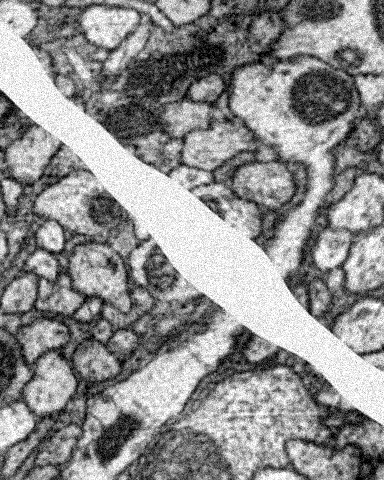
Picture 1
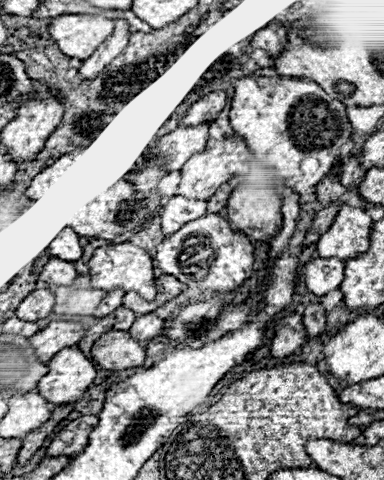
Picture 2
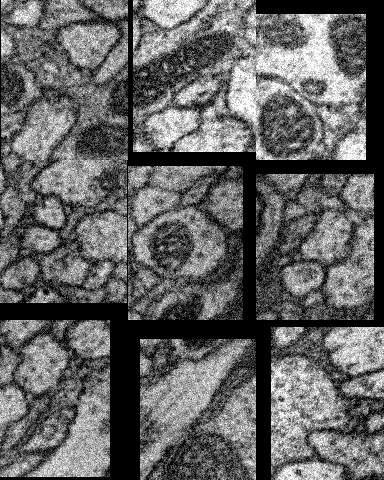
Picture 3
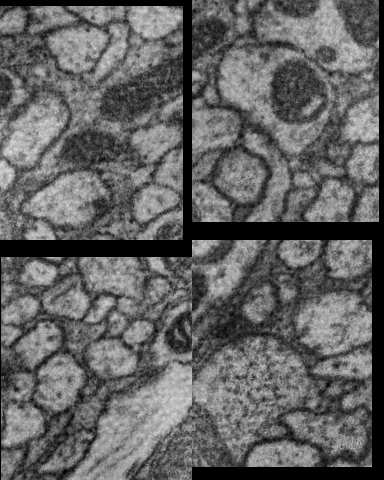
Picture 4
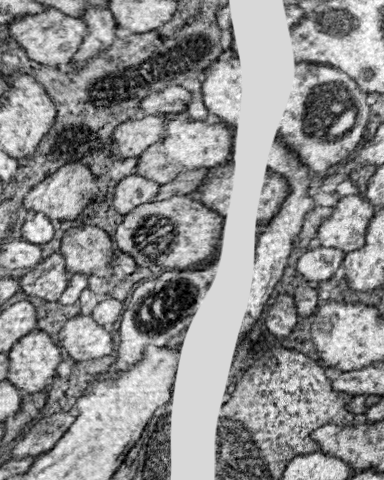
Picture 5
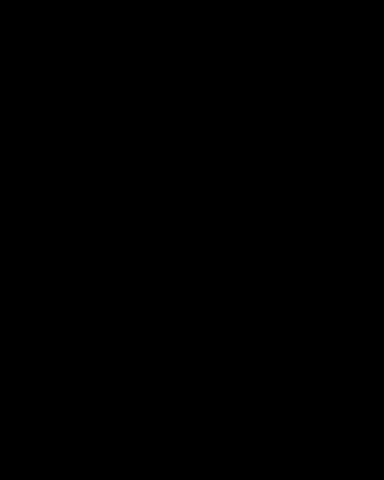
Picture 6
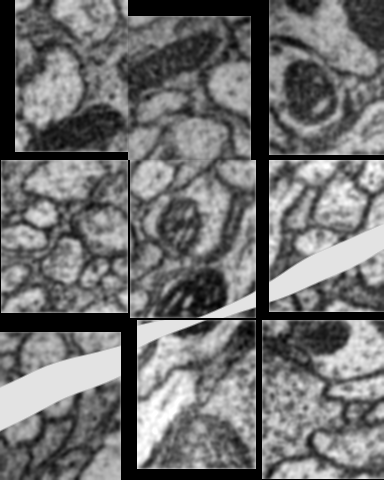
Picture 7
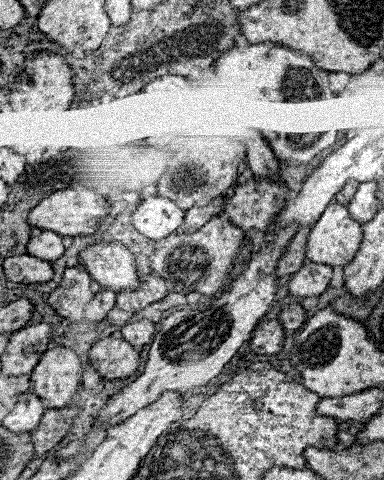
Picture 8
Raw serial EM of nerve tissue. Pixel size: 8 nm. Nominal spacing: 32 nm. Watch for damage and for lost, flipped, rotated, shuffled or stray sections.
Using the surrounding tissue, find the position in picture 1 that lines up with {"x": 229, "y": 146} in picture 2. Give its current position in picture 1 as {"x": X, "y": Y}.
{"x": 231, "y": 127}

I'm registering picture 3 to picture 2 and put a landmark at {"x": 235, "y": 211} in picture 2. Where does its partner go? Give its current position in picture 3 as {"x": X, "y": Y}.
{"x": 213, "y": 206}

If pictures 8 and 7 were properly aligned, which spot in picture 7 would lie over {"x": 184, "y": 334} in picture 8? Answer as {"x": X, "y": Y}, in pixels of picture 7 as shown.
{"x": 180, "y": 302}

